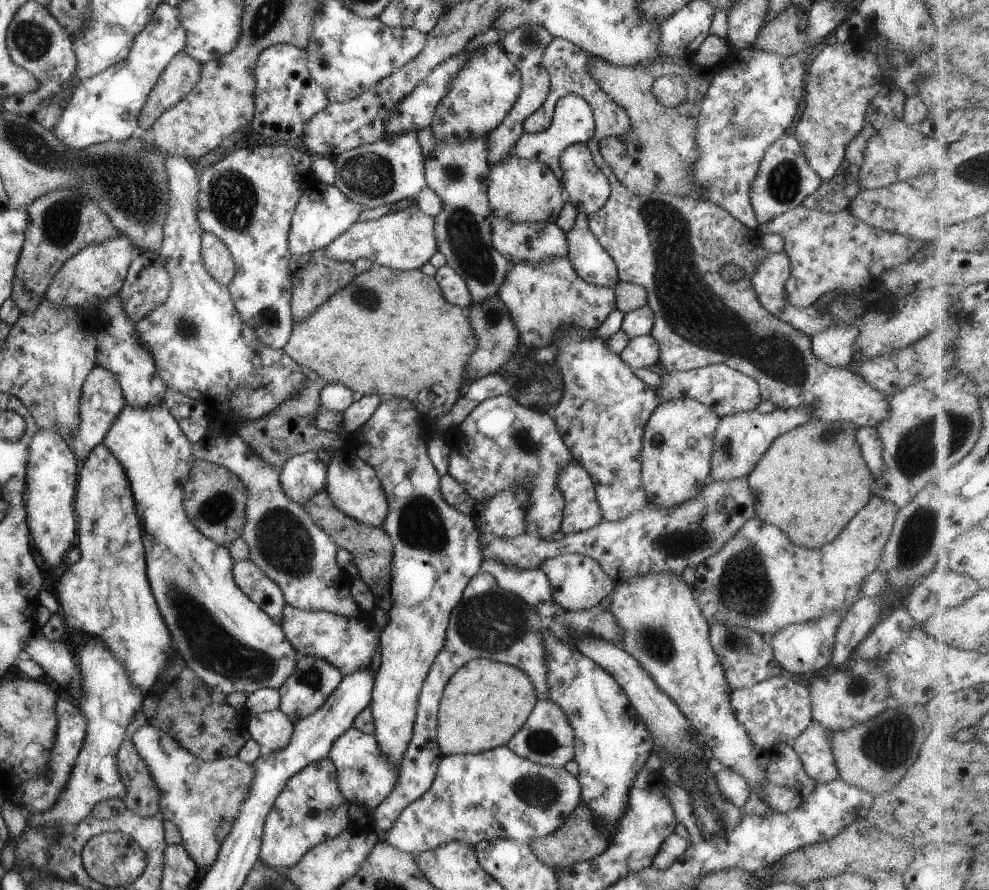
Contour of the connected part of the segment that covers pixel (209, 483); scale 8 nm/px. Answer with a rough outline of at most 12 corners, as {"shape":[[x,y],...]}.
{"shape":[[195,459],[185,513],[205,537],[243,535],[249,496],[240,478]]}

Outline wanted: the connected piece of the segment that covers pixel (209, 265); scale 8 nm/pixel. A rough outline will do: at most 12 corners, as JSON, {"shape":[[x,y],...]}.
{"shape":[[203,231],[206,270],[228,286],[237,266],[226,243]]}

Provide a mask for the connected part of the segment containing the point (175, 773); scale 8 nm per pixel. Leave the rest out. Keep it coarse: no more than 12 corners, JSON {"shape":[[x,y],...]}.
{"shape":[[152,725],[131,738],[160,815],[212,866],[249,793],[252,763],[203,761]]}

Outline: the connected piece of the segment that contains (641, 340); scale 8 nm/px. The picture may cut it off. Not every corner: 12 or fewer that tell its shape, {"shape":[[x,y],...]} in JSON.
{"shape":[[651,334],[631,338],[620,352],[632,369],[659,369],[660,345]]}

